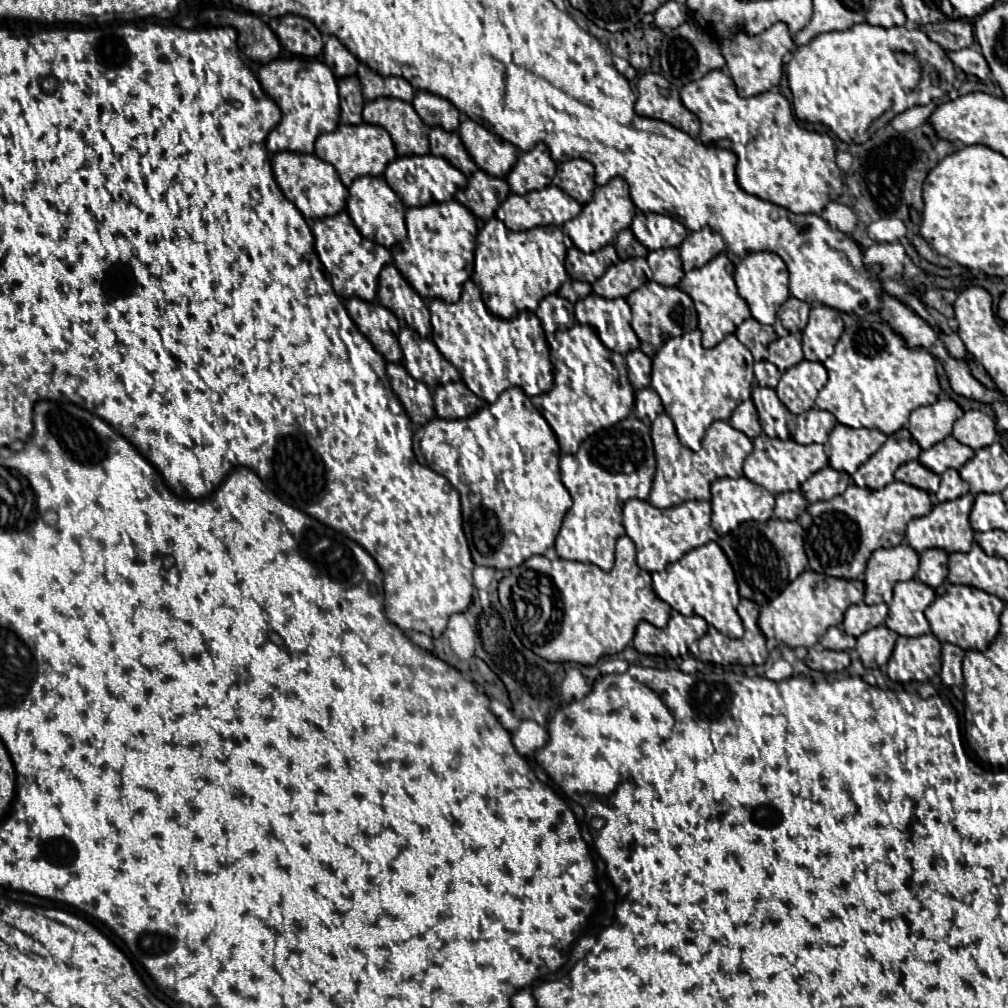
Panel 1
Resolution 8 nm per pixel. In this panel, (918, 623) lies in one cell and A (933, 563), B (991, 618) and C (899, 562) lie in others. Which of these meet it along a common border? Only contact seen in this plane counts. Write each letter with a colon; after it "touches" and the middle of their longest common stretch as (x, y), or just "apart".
A: touches (924, 584)
B: touches (926, 608)
C: touches (894, 586)

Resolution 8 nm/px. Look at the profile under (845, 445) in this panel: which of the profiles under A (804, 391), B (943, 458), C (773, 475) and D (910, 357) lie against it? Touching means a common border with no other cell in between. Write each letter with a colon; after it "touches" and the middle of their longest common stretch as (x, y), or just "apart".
A: apart
B: apart
C: touches (827, 455)
D: touches (864, 427)

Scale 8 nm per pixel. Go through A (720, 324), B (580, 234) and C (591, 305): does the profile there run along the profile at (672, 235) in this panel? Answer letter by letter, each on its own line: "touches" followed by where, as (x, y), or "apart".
A: apart
B: touches (632, 219)
C: apart

